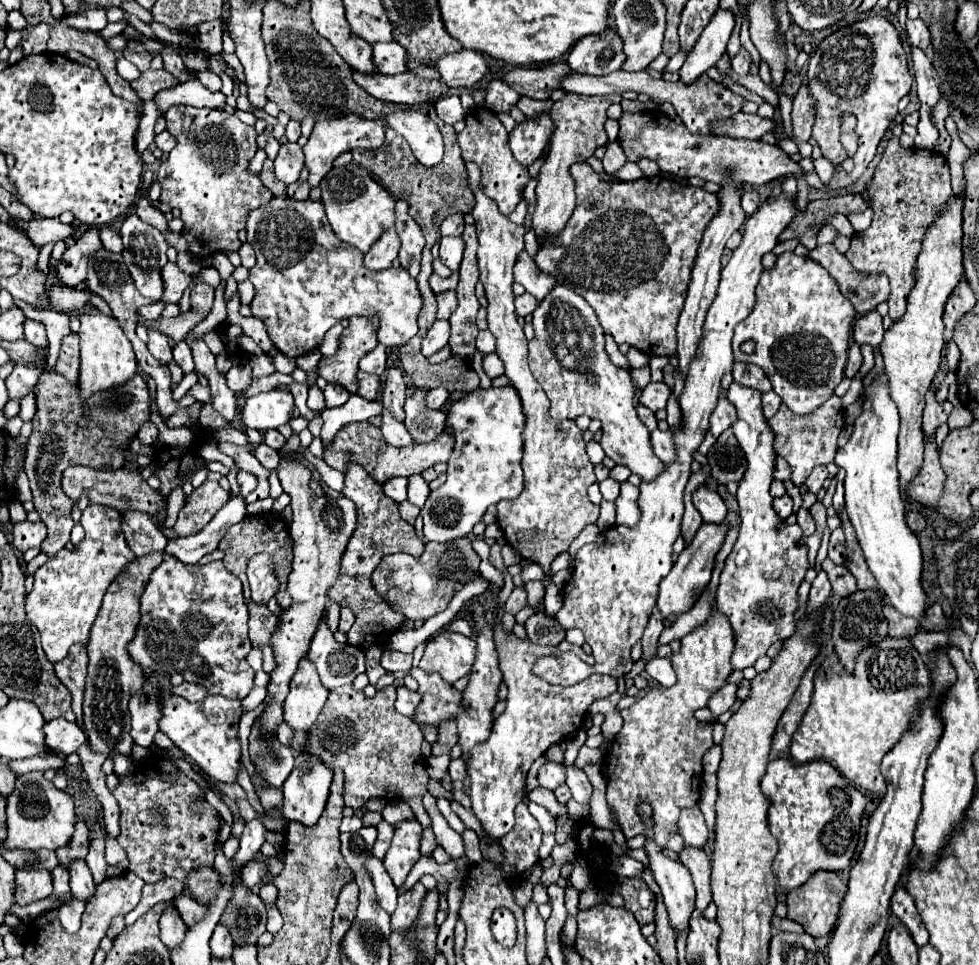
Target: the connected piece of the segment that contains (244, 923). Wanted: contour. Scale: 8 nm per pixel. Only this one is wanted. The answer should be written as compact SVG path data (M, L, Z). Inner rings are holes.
M234 880L232 900L228 902L218 924L224 924L230 930L236 946L244 944L256 946L258 938L266 932L266 922L268 922L266 906L260 900L260 896L250 892L240 880ZM242 900L248 900L250 904L240 906Z

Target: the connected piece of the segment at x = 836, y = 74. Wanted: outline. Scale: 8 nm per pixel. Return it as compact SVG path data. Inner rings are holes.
M876 14L826 36L812 52L806 74L808 74L810 96L816 100L812 138L822 148L824 158L828 158L834 165L832 179L826 187L828 190L846 188L864 174L864 170L876 156L876 148L884 132L898 114L898 102L910 92L914 76L910 74L908 54L902 46L900 34L894 28L894 24L886 16ZM842 112L852 112L858 118L856 124L858 152L854 156L852 174L848 174L841 167L846 160L846 152L838 138L840 136L838 120Z

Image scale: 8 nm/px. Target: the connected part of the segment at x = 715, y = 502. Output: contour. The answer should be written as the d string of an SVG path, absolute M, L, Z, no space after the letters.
M700 486L694 492L692 502L698 508L698 512L702 514L704 522L708 522L708 524L722 524L722 520L728 514L728 508L726 508L724 500L714 490L710 490L706 486Z

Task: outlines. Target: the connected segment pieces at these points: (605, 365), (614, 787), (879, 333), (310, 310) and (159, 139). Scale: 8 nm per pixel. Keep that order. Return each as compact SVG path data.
M556 286L534 310L536 336L528 342L530 370L550 400L554 418L598 418L602 422L602 440L606 456L616 464L628 466L644 482L652 482L666 470L666 464L652 452L650 430L636 414L634 384L628 370L612 364L604 348L604 330L590 304L566 286Z
M714 606L712 618L682 638L680 654L672 654L678 682L670 688L656 688L644 694L630 708L620 714L624 718L622 730L616 734L608 750L604 772L608 778L606 798L618 816L624 836L630 840L644 834L646 824L638 806L642 802L652 806L652 830L658 846L666 848L668 840L678 830L678 816L682 808L692 808L700 798L702 756L714 744L712 724L702 724L694 712L708 706L710 698L728 684L732 674L730 656L734 650L734 632L730 622Z
M872 310L866 316L862 316L852 330L852 336L858 344L870 344L870 346L880 346L882 336L884 336L884 326L882 326L882 316Z
M274 198L270 204L250 212L248 216L248 242L256 250L256 266L250 270L250 282L256 288L256 296L250 304L252 316L260 318L268 328L268 336L274 346L290 356L298 358L308 352L314 352L324 334L338 322L350 316L380 316L380 330L378 340L388 346L402 346L418 332L418 312L422 306L420 292L416 288L416 280L408 276L404 268L388 268L386 272L370 272L362 262L362 252L348 244L338 244L328 250L328 242L340 242L324 214L324 206L314 200L296 202L292 198Z
M164 130L164 132L156 134L154 142L156 142L156 146L158 146L162 152L170 152L170 150L174 148L174 144L176 144L176 138L174 138L168 130Z

